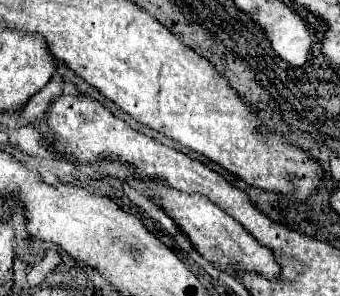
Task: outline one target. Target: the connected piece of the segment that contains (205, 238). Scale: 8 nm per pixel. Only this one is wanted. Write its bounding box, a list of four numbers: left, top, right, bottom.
[149,182,279,278]

